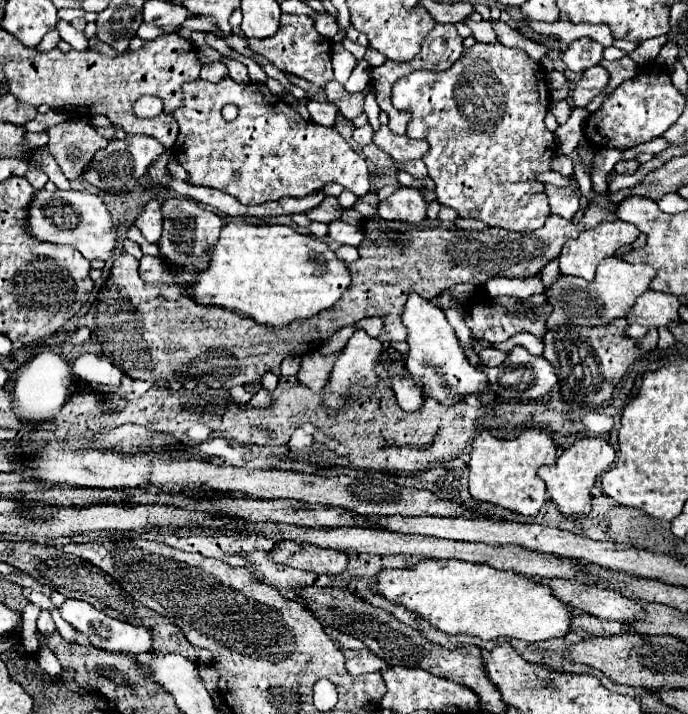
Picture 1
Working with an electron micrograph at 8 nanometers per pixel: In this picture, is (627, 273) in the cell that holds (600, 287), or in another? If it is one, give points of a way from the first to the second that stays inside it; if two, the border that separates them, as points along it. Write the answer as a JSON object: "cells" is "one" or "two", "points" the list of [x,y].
{"cells":"one","points":[[614,283]]}

